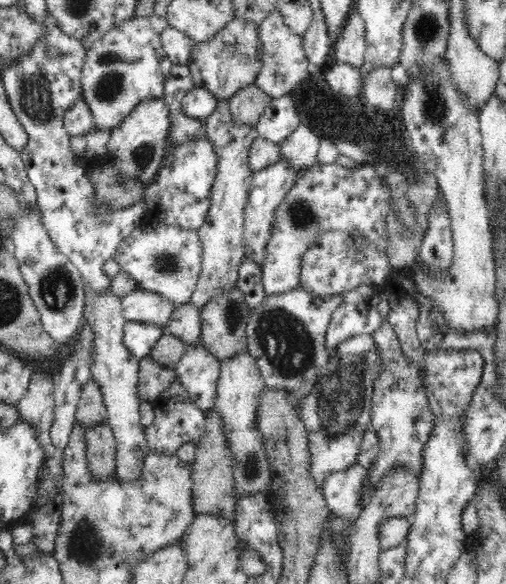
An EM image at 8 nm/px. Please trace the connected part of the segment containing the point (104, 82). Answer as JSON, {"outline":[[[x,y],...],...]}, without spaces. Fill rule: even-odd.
{"outline":[[[134,16],[106,32],[87,49],[81,78],[82,96],[92,112],[96,128],[111,133],[142,100],[164,99],[164,85],[173,66],[163,48],[161,35],[154,32],[148,18]]]}

